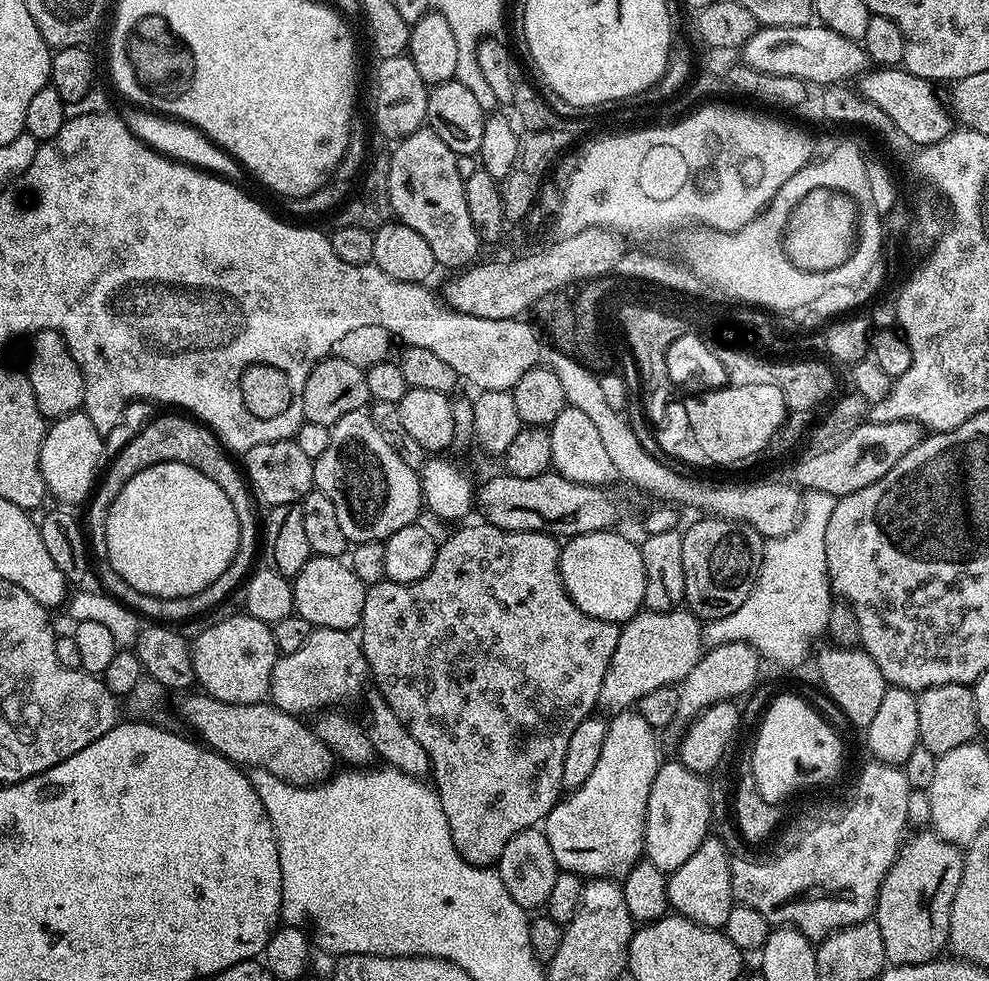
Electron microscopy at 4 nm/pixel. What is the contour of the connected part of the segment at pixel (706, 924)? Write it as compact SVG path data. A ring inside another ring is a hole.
M706 839L702 846L698 846L698 850L694 850L694 854L690 854L690 858L686 858L686 862L682 862L682 866L678 866L676 872L668 876L668 902L675 915L693 920L704 928L723 929L734 907L732 874L727 856L722 841Z

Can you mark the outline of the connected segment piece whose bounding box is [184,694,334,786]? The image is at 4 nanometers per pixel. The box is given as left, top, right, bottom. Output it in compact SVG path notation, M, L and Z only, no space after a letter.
M207 694L199 695L185 706L184 712L193 730L206 736L215 751L233 763L264 768L279 780L297 786L319 784L333 775L332 749L293 713L284 712L271 702L227 704Z

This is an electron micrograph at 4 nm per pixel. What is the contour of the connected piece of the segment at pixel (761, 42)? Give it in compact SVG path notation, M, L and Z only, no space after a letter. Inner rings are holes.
M821 24L786 28L757 27L743 46L742 60L747 67L759 72L769 72L774 76L796 76L819 86L839 83L850 76L857 77L870 64L870 57L859 41L848 39Z

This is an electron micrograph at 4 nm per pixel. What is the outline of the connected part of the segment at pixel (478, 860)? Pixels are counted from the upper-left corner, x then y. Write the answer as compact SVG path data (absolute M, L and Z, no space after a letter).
M487 522L460 528L448 541L436 549L434 566L430 574L413 584L396 584L387 578L371 585L364 594L364 613L358 625L358 639L361 653L368 663L368 672L376 679L375 687L386 698L390 710L407 726L414 742L419 742L422 750L432 763L431 775L436 778L440 805L448 815L448 825L454 846L466 862L481 866L497 863L506 850L506 842L527 828L535 828L547 816L549 810L562 796L562 762L566 762L566 746L570 746L570 734L587 716L593 715L600 699L602 678L614 658L614 646L618 646L621 625L608 620L599 620L574 606L574 602L564 593L560 583L558 557L561 545L556 544L548 532L515 532L502 530Z

